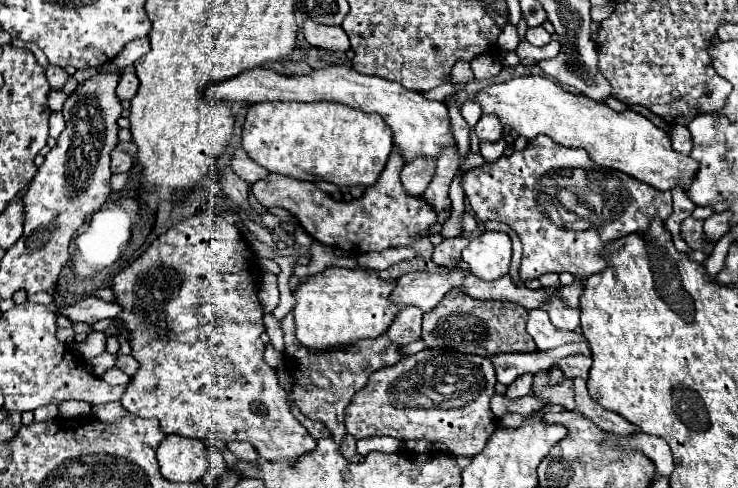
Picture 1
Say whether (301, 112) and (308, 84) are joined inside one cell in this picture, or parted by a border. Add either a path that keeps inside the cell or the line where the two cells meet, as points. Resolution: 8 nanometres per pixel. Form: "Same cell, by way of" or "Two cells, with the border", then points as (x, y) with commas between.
Two cells, with the border (250, 104), (265, 101), (315, 102), (323, 100), (342, 103), (365, 113), (378, 113), (382, 118)

